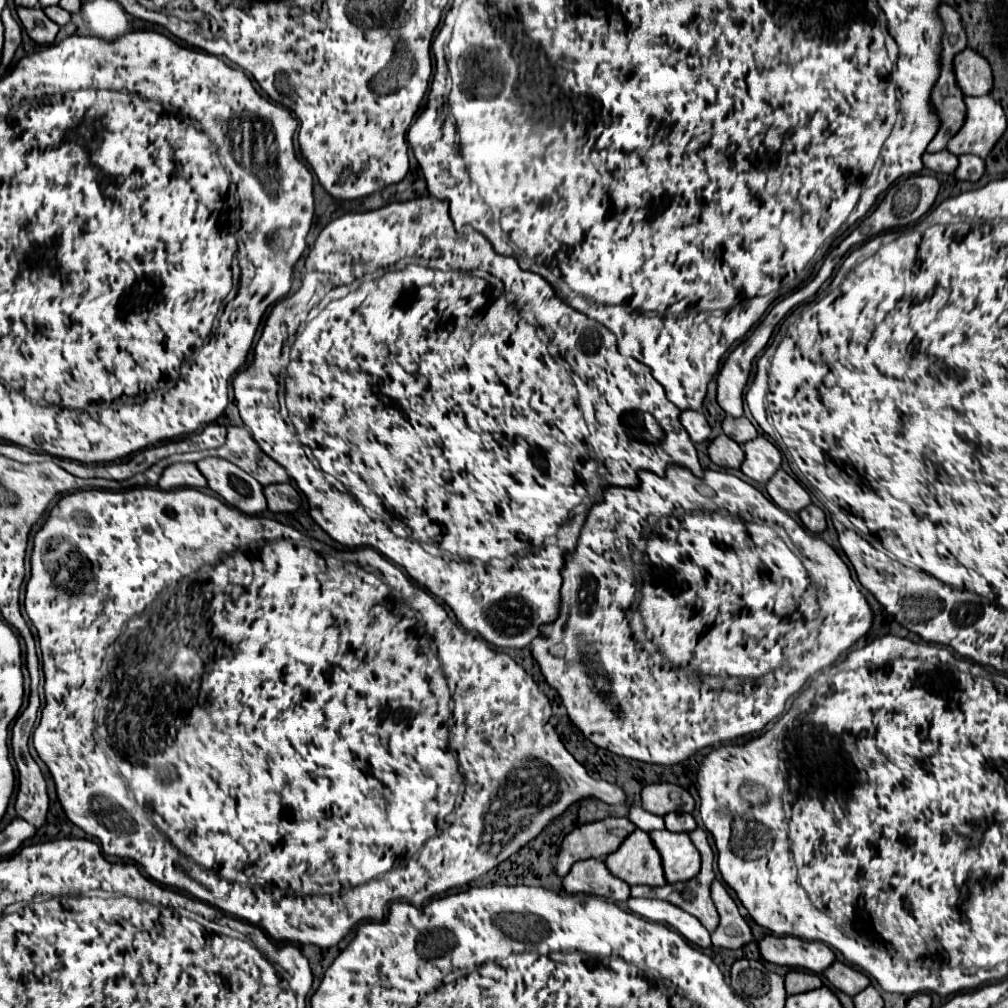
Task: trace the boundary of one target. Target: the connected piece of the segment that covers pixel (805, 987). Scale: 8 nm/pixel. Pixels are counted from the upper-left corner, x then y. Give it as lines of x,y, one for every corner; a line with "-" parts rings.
788,972
786,974
786,992
788,994
800,994
800,992
808,992
808,990
816,990
822,986
822,978
818,974
812,972

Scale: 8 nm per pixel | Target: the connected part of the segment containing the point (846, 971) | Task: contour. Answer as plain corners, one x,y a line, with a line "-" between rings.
834,962
834,964
830,964
830,966
824,970
824,976
826,976
826,980
828,980
834,988
842,990
842,992
848,994
848,996
856,996
862,988
866,988
866,986
870,984
870,980
868,980
862,972
850,968
850,966
844,964
844,962

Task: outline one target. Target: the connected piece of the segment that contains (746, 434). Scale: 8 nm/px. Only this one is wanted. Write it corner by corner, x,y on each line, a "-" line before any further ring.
726,416
724,422
722,422
722,430
728,438
732,438
738,444
746,444
746,442
750,442
758,436
756,428
752,426
752,422
746,416
742,416
742,418

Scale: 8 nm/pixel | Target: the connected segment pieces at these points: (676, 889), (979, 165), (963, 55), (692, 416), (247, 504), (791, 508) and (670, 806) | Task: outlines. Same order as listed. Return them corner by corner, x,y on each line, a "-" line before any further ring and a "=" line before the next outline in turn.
696,828
692,832
688,832
692,844
698,848
700,856
702,856
702,868
698,872
698,876
694,876
692,880
686,880
686,882
676,882
676,884
666,884
666,886
660,886
660,888
652,888
652,886
632,886
630,888
630,896
634,898
658,898
658,900
666,900
670,904
676,904
678,908
682,908
684,912
696,916
704,928
708,932
714,932
714,928
718,926
718,912
714,908
714,902
710,900
710,884
714,880
714,870
712,870
712,864
714,864
714,852
708,844
708,834
702,830
702,828
=
962,154
960,156
960,164
954,172
954,176
958,180
970,180
976,182
980,180
980,176
984,174
984,160
978,156
970,156
970,154
=
970,48
954,56
954,76
964,96
984,96
992,88
990,64
=
684,410
680,420
682,420
682,426
688,430
688,434
690,434
690,438
694,442
706,442
706,440
712,438
712,430
710,430
704,414
700,414
700,412
686,412
=
204,458
196,466
208,480
208,486
220,498
230,502
230,506
238,508
244,514
266,512
262,484
254,480
250,474
246,474
242,468
222,458
=
780,470
778,474
774,474
774,478
766,484
768,494
772,496
772,500
784,510
784,512
792,512
798,514
800,510
804,510
806,506
812,504
810,494
784,470
=
648,784
640,792
642,808
650,814
664,816
668,812
692,812
694,810
694,798
688,790
684,790
678,784

